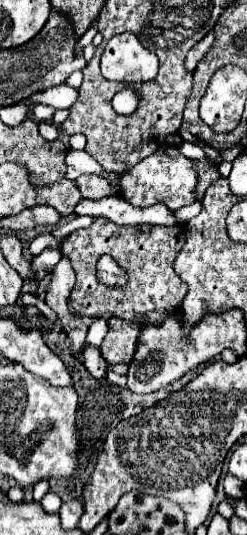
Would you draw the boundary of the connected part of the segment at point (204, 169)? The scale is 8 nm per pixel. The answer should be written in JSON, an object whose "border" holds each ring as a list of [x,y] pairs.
{"border":[[[195,161],[195,167],[197,167],[197,187],[195,187],[195,197],[201,201],[205,189],[207,189],[211,183],[215,183],[221,175],[219,175],[219,171],[215,169],[215,165],[207,165],[207,163],[201,163],[201,161]]]}

